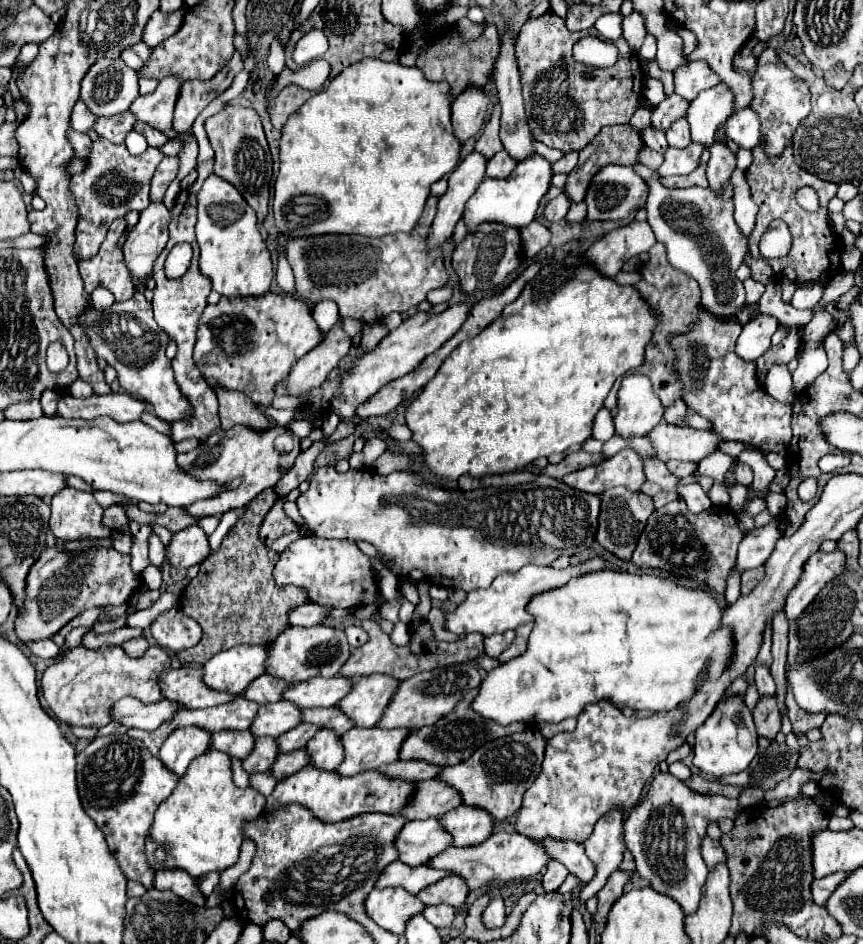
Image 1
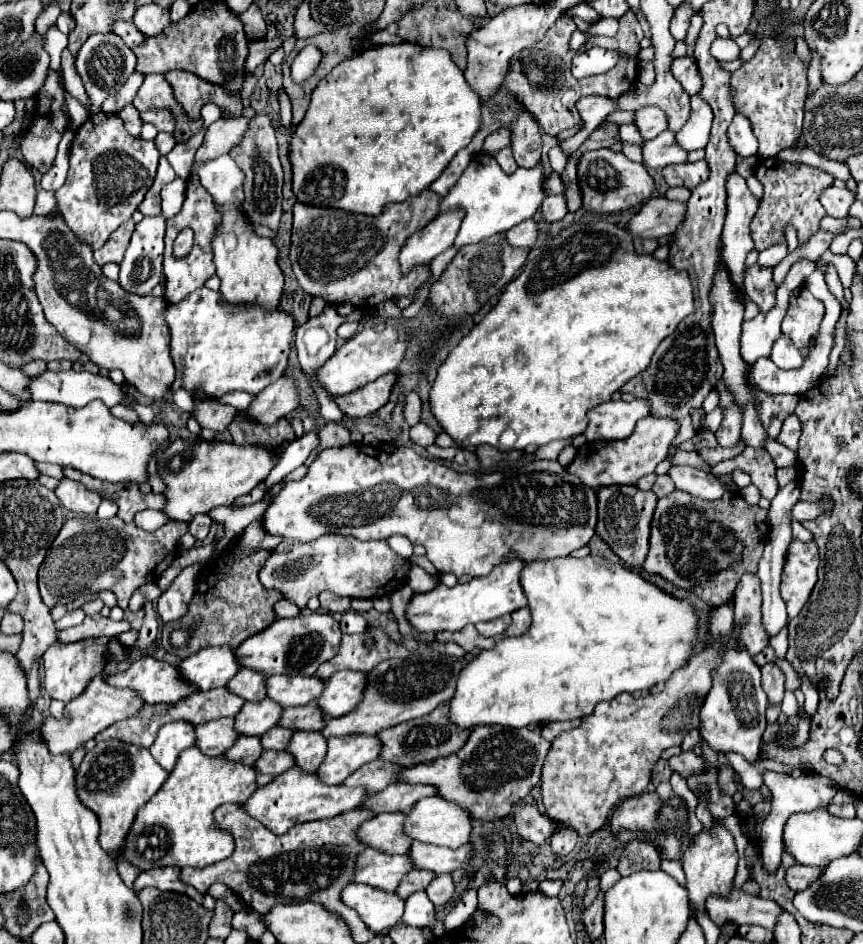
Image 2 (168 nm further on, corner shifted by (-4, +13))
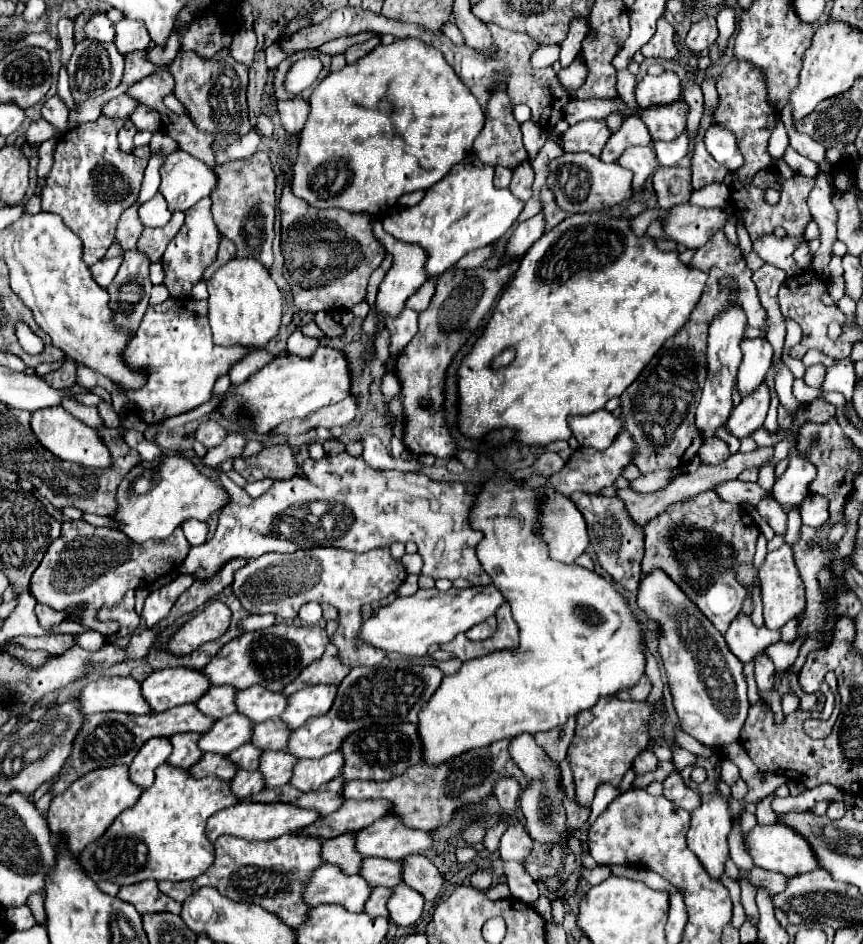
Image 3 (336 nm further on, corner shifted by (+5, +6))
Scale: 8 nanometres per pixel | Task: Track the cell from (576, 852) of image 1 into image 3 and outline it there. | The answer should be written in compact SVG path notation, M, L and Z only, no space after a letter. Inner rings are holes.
M501 777L495 785L493 785L493 795L497 797L503 813L509 819L515 819L517 813L517 799L519 799L521 787L517 781L513 781L513 777Z

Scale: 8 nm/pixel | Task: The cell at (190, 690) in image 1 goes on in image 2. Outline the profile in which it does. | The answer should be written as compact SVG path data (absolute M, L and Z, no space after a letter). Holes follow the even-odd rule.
M152 656L136 660L126 672L110 676L106 682L110 686L136 690L146 704L174 704L194 694L194 686L186 686L186 682L178 678L176 666Z

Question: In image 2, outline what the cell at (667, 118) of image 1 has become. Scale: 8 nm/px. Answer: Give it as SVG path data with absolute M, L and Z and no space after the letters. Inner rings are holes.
M646 106L636 112L636 126L640 128L640 132L646 140L656 138L660 132L664 132L668 128L666 114L662 114L662 110L658 110L658 106Z

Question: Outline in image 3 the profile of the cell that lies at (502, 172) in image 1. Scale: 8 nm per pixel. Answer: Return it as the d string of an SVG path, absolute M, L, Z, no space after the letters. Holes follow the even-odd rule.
M495 167L495 187L505 189L511 183L511 169L507 167Z

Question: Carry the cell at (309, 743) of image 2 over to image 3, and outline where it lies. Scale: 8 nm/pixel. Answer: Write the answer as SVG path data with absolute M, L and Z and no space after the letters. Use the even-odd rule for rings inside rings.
M265 751L261 753L259 761L259 773L263 775L265 787L275 789L281 785L287 785L293 775L293 765L297 759L285 751Z

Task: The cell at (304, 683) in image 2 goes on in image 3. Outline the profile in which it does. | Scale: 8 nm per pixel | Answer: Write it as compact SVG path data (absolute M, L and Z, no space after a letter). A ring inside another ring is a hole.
M253 685L235 693L235 705L237 713L245 715L251 723L263 723L281 717L287 705L287 697L281 693L273 693L261 685Z

